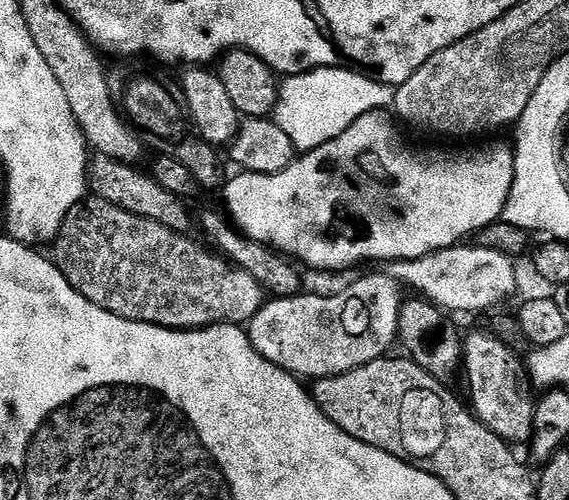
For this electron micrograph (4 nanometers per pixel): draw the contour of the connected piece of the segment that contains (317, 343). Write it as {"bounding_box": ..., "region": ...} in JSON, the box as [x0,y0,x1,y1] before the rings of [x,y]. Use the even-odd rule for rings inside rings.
{"bounding_box":[247,276,403,378],"region":[[[361,276],[354,284],[346,286],[342,292],[334,296],[283,296],[270,299],[253,315],[247,325],[249,340],[255,350],[267,362],[285,372],[291,372],[298,378],[313,376],[338,376],[344,372],[355,370],[359,366],[367,366],[367,362],[375,362],[386,355],[385,352],[392,344],[398,343],[399,314],[403,303],[402,285],[391,277]]]}

